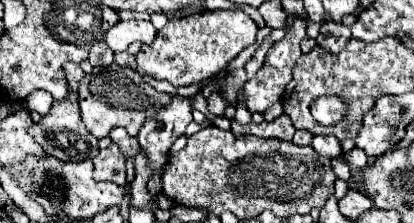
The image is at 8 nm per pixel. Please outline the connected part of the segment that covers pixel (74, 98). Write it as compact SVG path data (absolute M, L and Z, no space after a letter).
M66 62L64 64L64 72L66 72L66 82L70 88L70 96L66 96L66 100L56 100L50 108L50 112L46 116L40 118L40 122L32 124L30 134L32 138L44 148L46 154L52 154L54 158L60 160L70 160L70 162L80 162L82 158L92 158L98 152L98 146L88 142L90 140L90 132L84 128L82 120L80 120L80 108L78 108L78 82L84 78L84 72L78 64L74 62Z

